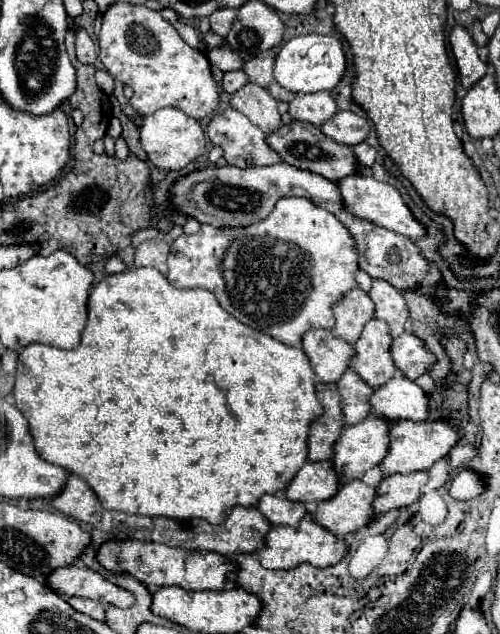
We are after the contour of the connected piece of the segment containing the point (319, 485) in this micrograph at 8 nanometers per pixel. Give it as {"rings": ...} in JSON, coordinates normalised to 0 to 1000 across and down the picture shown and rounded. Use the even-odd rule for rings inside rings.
{"rings":[[[612,727],[608,737],[592,746],[592,752],[576,762],[568,784],[576,790],[600,793],[636,793],[660,787],[676,771],[676,752],[664,740],[664,727],[624,730]]]}

